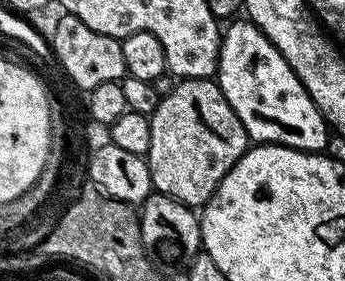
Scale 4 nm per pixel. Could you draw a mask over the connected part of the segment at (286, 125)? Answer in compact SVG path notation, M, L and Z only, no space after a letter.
M248 19L238 20L231 20L227 24L231 25L227 29L225 26L221 34L216 80L232 111L236 111L240 123L244 123L251 142L286 145L290 149L305 149L307 153L323 152L328 140L328 126L320 115L316 103L312 103L304 83L300 83L296 71L288 67L284 55L280 55L278 48L254 24Z

